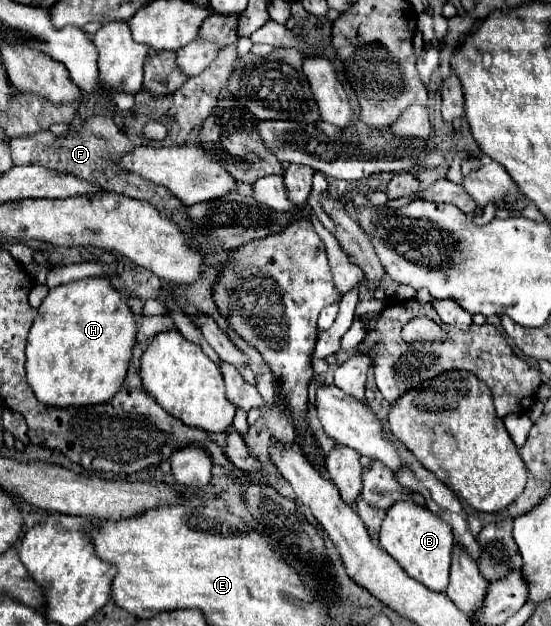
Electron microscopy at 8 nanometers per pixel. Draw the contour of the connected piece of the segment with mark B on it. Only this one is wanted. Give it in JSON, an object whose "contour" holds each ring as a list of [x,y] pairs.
{"contour":[[[397,501],[385,515],[379,531],[381,547],[405,569],[409,577],[423,583],[431,591],[445,593],[449,585],[449,563],[453,549],[451,527],[443,523],[437,515],[409,501]]]}

